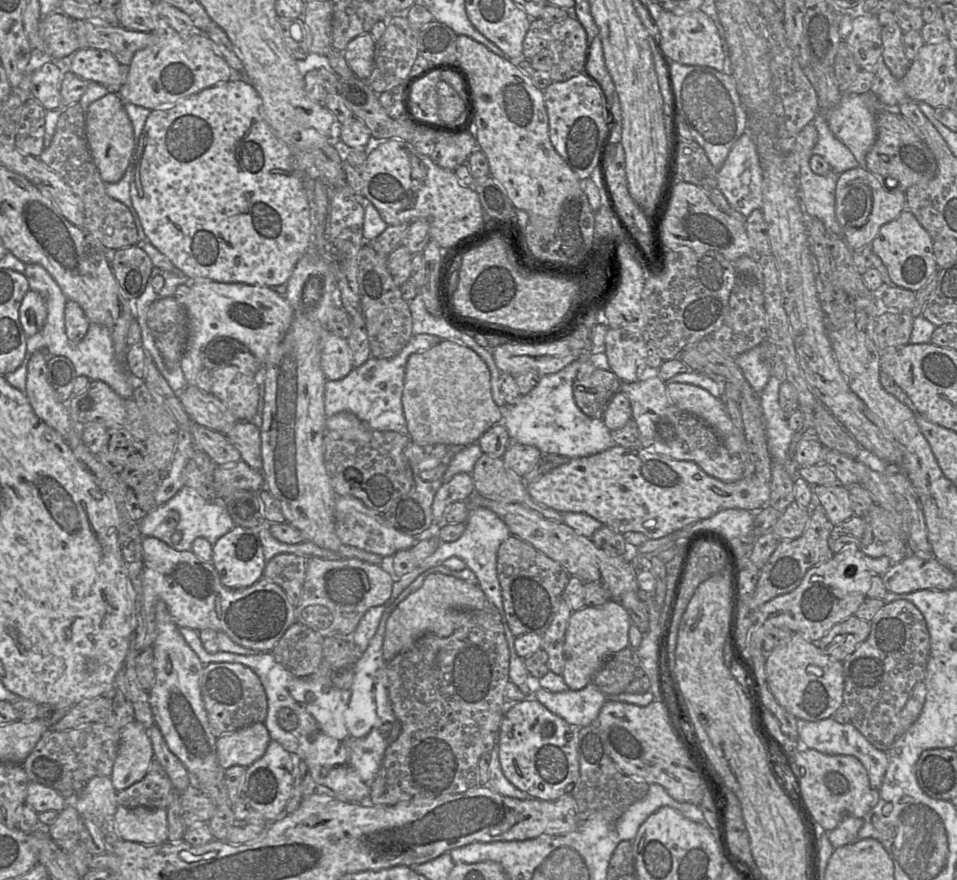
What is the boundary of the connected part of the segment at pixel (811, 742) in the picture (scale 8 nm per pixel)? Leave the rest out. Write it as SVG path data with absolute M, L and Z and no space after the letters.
M832 717L818 721L798 719L797 731L798 739L808 749L814 749L828 755L850 755L856 757L867 771L871 788L873 790L880 788L888 767L887 753L874 747L851 723L840 724Z

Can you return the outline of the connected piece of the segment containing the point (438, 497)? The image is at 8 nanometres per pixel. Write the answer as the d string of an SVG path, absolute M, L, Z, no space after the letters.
M458 473L444 483L434 497L432 511L433 523L439 527L446 525L443 521L445 509L454 502L467 501L475 494L475 487L469 473Z

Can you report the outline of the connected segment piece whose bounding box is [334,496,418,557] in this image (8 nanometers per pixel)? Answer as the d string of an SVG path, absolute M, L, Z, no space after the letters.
M338 497L334 508L335 530L343 545L350 545L382 557L392 557L397 551L410 550L418 541L415 536L397 531L378 513L354 497Z

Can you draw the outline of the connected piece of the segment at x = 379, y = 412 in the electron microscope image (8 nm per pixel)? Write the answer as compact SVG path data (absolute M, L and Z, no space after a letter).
M431 334L413 335L405 347L392 358L370 357L344 378L327 380L324 392L326 416L330 417L340 412L351 412L371 430L395 431L402 435L408 435L402 404L407 360L410 355L428 350L441 340L441 338Z

